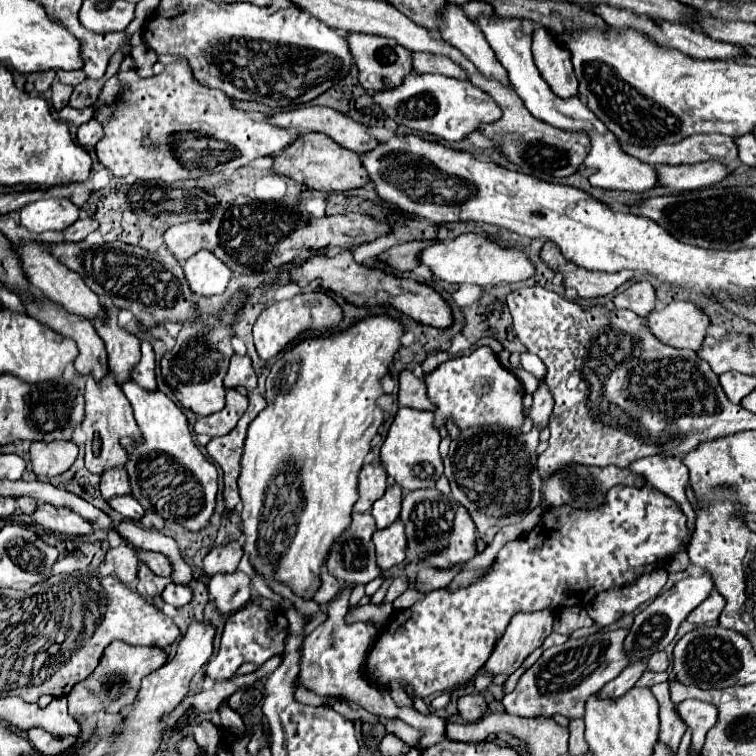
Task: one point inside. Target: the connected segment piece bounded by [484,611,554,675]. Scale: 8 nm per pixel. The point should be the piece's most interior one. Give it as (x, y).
(527, 631)

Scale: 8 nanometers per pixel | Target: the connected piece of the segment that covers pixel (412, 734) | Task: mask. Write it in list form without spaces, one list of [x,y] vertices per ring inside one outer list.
[[[380,717],[380,721],[384,723],[384,726],[388,731],[396,731],[396,733],[398,733],[398,735],[400,735],[400,737],[410,745],[410,747],[416,745],[416,741],[418,741],[420,735],[418,735],[410,725],[404,723],[404,721],[398,721],[398,719],[394,721],[394,719],[385,717]]]

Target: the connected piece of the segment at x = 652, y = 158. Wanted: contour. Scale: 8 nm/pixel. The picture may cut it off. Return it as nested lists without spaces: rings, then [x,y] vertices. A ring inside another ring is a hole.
[[[696,135],[676,145],[658,145],[658,147],[636,147],[622,143],[622,149],[648,165],[658,163],[682,165],[704,161],[720,161],[724,165],[732,165],[738,159],[736,141],[726,135]]]

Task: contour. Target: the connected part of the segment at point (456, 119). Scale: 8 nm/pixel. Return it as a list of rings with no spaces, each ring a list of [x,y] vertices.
[[[410,73],[394,89],[384,89],[372,93],[372,101],[382,107],[382,111],[412,131],[422,131],[436,135],[446,141],[460,141],[468,133],[476,131],[480,123],[492,123],[500,119],[500,107],[472,83],[462,79],[452,79],[444,75],[418,75]]]

